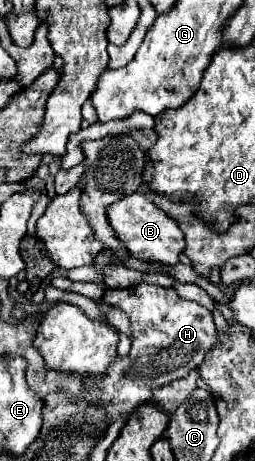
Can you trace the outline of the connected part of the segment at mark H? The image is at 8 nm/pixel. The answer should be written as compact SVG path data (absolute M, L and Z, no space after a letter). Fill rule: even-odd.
M137 284L131 288L105 290L103 300L129 316L133 332L129 360L117 358L115 364L111 364L107 378L97 382L101 396L107 402L107 418L109 422L115 422L131 414L139 404L149 402L155 388L183 378L197 368L209 348L215 348L217 330L207 308L197 302L181 300L173 288L165 290L151 284Z

